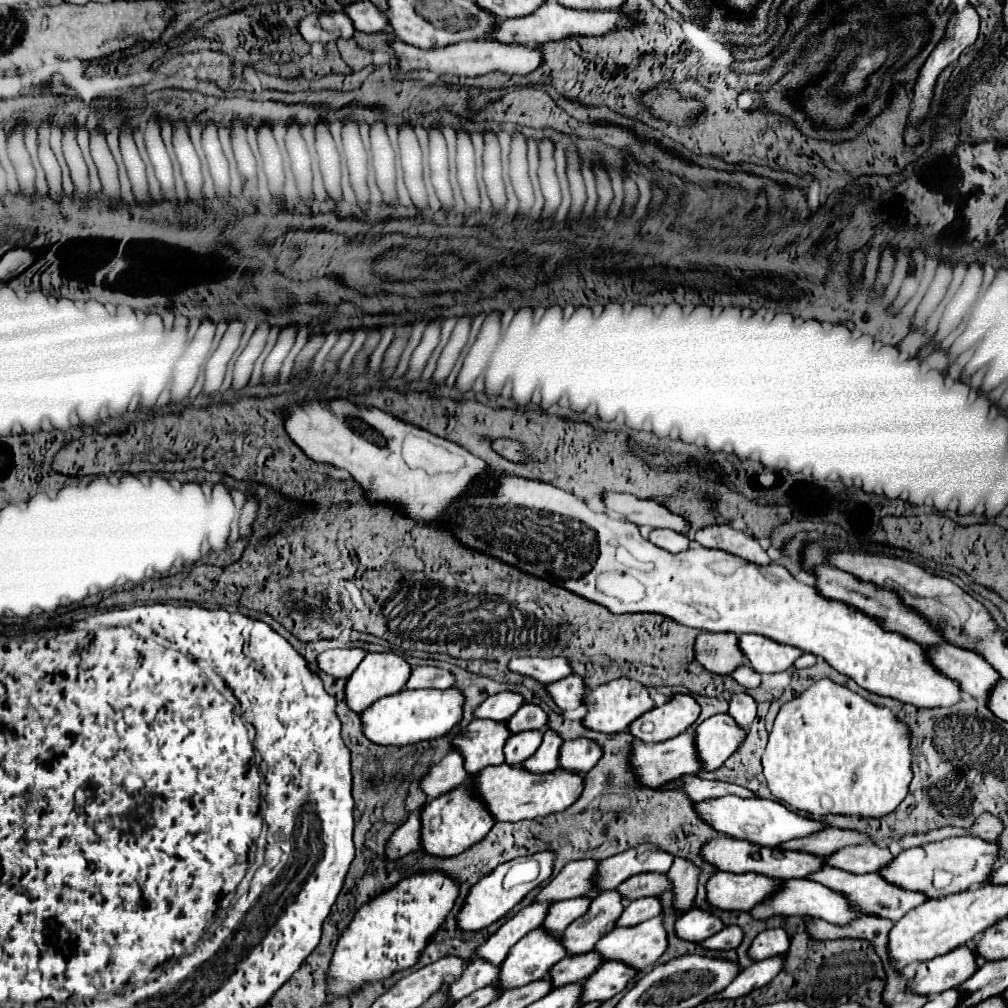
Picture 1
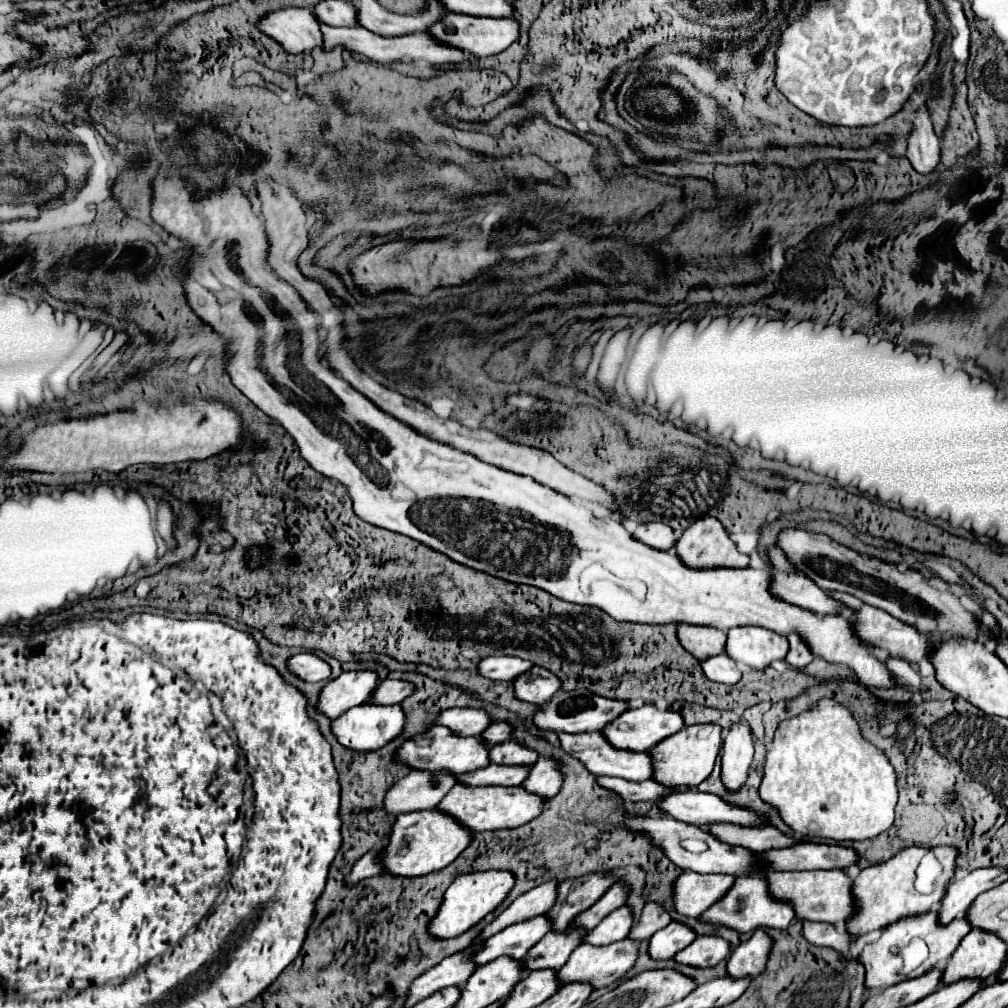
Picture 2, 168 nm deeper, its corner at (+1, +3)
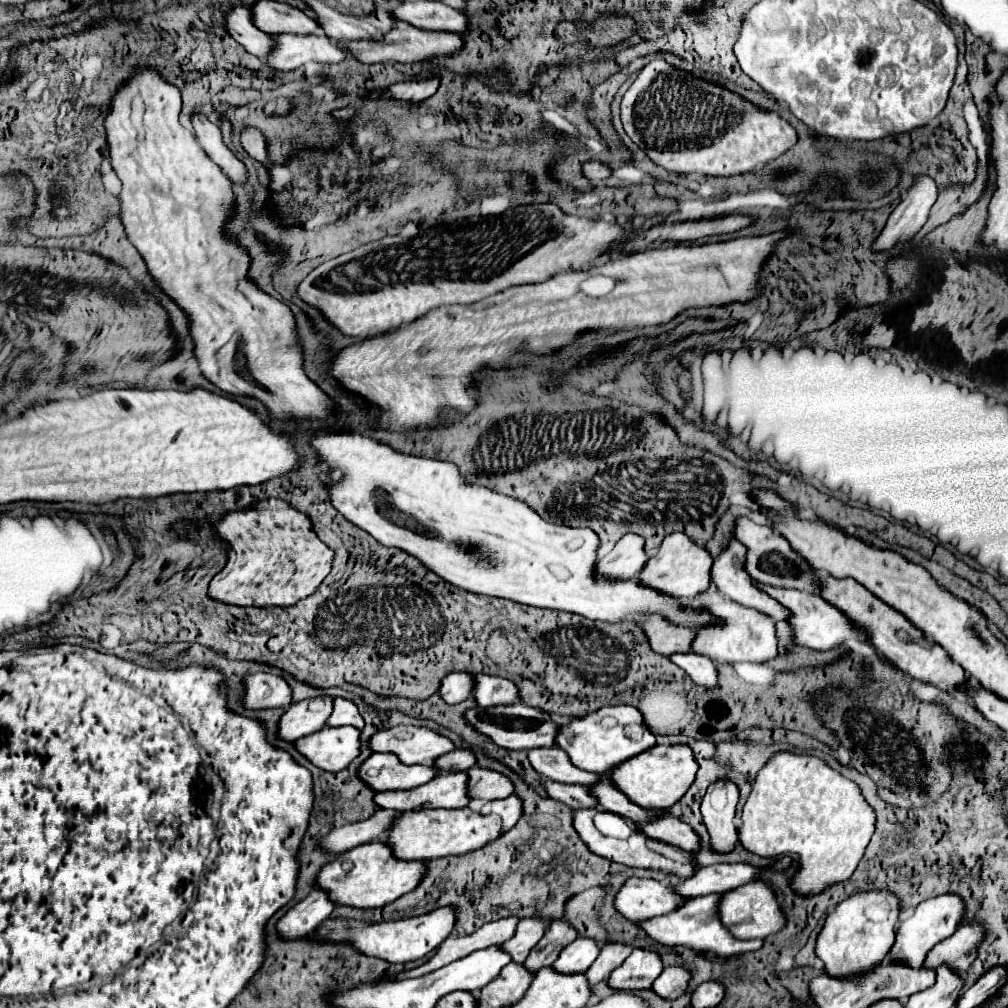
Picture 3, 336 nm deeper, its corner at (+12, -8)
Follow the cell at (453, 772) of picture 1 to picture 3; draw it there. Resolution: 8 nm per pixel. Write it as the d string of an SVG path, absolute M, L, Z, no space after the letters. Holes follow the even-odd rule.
M377 808L371 818L347 824L343 828L335 828L333 832L329 832L329 836L325 836L321 840L321 846L327 852L337 854L337 852L347 852L347 850L367 844L367 842L381 842L389 836L397 816L401 816L401 814L395 810Z

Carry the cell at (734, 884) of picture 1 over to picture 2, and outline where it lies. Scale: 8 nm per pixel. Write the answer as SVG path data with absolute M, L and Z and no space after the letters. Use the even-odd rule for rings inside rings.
M682 871L672 887L674 909L686 917L702 915L732 887L734 877L728 875L700 875Z

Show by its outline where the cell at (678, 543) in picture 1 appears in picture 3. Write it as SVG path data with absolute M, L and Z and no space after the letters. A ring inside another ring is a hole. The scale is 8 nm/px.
M625 534L615 548L597 562L599 576L613 576L613 578L637 578L639 572L645 568L649 556L645 552L645 540L637 534Z

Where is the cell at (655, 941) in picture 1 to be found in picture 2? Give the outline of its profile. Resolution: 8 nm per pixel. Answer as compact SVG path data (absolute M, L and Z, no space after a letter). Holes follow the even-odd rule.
M622 939L612 945L604 945L604 947L594 947L594 945L582 943L570 953L568 963L556 973L556 981L560 981L562 987L568 983L588 983L588 985L592 985L592 989L608 987L614 981L618 981L620 977L624 977L626 971L634 965L636 951L638 951L638 943L628 941L628 939Z

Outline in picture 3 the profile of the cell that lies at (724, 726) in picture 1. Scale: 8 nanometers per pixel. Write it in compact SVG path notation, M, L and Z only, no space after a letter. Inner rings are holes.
M657 744L649 750L645 750L639 756L633 756L633 760L627 760L621 764L621 768L613 768L611 776L615 786L629 796L635 804L643 808L659 808L659 810L669 810L675 802L685 796L689 786L695 780L695 774L699 770L699 764L695 760L693 750L687 744Z

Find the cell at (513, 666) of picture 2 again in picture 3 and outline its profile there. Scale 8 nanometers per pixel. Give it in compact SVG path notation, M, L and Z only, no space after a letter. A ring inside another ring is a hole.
M451 672L441 682L439 694L447 704L457 704L457 702L463 702L469 696L473 696L473 690L475 690L475 674L471 674L471 672Z

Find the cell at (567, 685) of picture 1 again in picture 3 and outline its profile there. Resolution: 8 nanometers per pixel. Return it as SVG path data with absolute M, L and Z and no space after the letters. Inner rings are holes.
M477 674L477 688L475 688L473 698L483 708L507 706L521 700L521 690L517 688L517 684L513 684L507 678Z

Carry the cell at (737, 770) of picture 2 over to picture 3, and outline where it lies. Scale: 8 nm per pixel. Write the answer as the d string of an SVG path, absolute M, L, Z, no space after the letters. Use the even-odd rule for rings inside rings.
M723 782L721 788L709 786L701 804L703 822L711 834L711 846L717 852L733 850L739 834L733 824L735 806L739 802L739 786L735 782Z

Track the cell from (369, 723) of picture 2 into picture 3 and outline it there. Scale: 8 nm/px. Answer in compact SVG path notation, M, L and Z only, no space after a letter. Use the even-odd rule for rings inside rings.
M325 726L295 742L297 750L317 768L327 772L345 770L361 754L361 730L351 726Z

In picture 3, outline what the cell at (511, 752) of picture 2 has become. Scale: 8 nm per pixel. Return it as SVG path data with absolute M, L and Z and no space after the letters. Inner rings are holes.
M473 766L467 770L467 774L469 774L469 796L473 798L497 800L497 798L511 796L515 790L513 782L497 770Z

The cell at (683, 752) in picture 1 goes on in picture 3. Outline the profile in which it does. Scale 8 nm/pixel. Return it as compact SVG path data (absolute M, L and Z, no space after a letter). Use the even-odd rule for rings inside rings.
M553 746L553 748L533 748L529 750L529 760L531 766L547 776L549 780L561 782L561 784L583 784L583 786L593 786L597 784L603 776L611 780L611 774L595 774L595 772L585 772L577 768L571 758L567 756L565 750Z

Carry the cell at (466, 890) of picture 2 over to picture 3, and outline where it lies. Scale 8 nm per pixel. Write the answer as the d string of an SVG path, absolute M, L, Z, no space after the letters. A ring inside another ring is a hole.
M441 906L433 912L423 914L423 916L397 920L397 922L379 922L379 924L327 918L315 930L313 936L327 938L327 940L349 940L355 944L357 950L365 952L367 956L377 956L377 958L383 958L387 962L411 962L411 960L423 958L433 948L439 948L441 942L445 942L451 936L455 922L457 922L457 906Z

